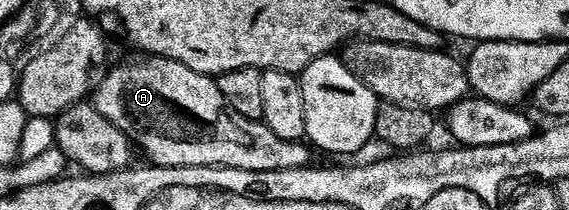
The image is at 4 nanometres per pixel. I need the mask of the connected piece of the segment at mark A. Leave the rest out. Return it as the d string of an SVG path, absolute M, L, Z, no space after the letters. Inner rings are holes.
M137 56L134 62L121 62L118 66L113 66L101 78L101 83L94 85L91 90L91 104L99 112L99 116L107 116L107 120L111 120L111 124L115 124L115 128L119 128L119 132L123 132L133 143L138 151L141 150L146 154L148 161L154 166L226 166L227 168L239 168L240 170L294 170L295 168L303 168L310 165L309 158L310 147L304 141L296 142L295 140L283 140L279 136L275 136L275 132L271 132L271 128L267 128L267 124L255 118L248 118L239 112L235 112L235 108L231 108L225 102L223 92L219 92L216 77L208 74L200 74L191 68L187 68L187 64L179 64L170 58L158 58L156 56Z

